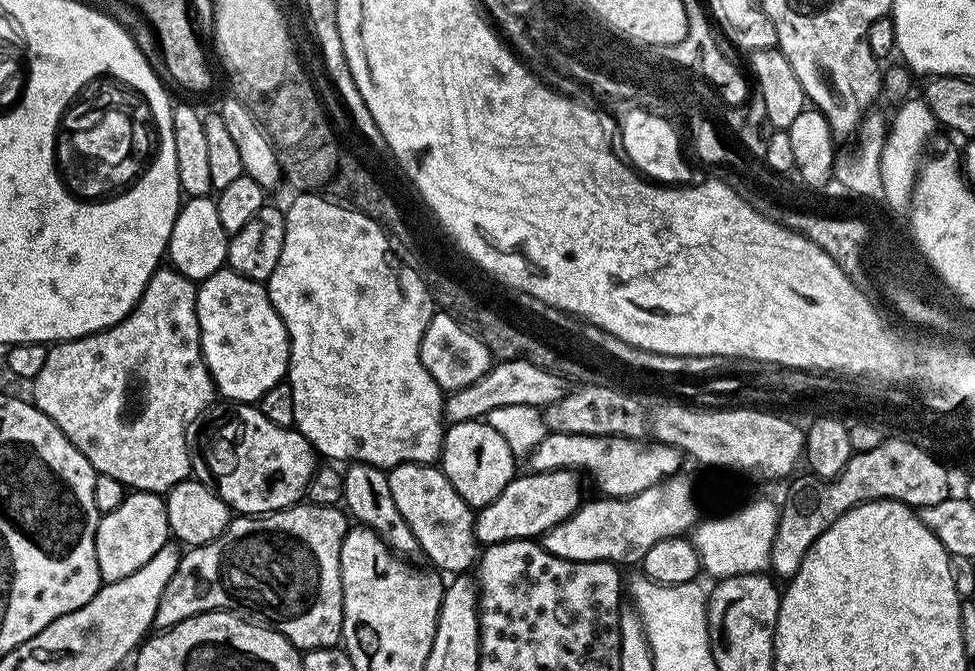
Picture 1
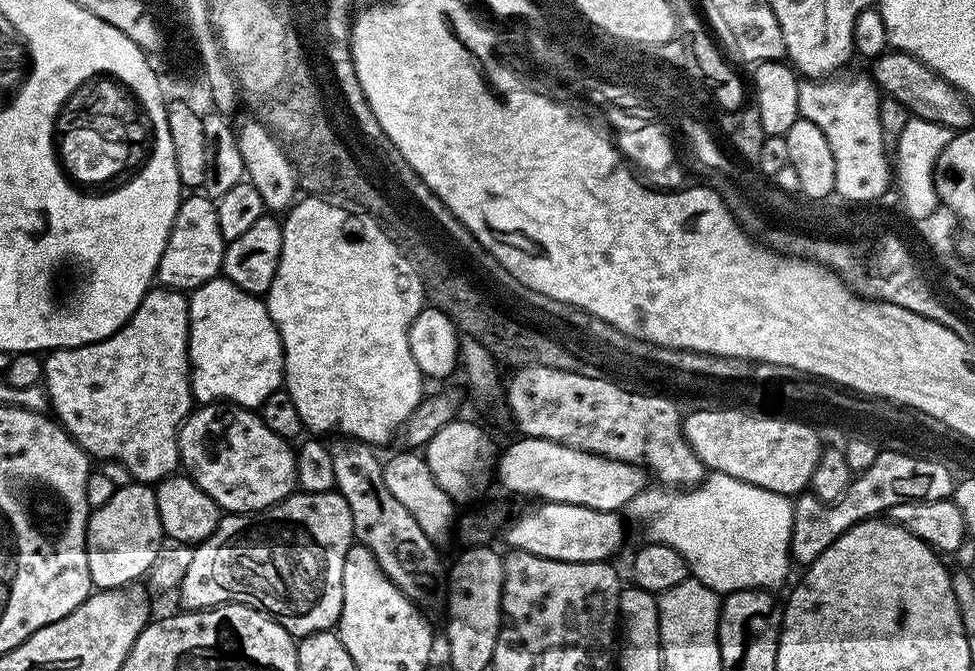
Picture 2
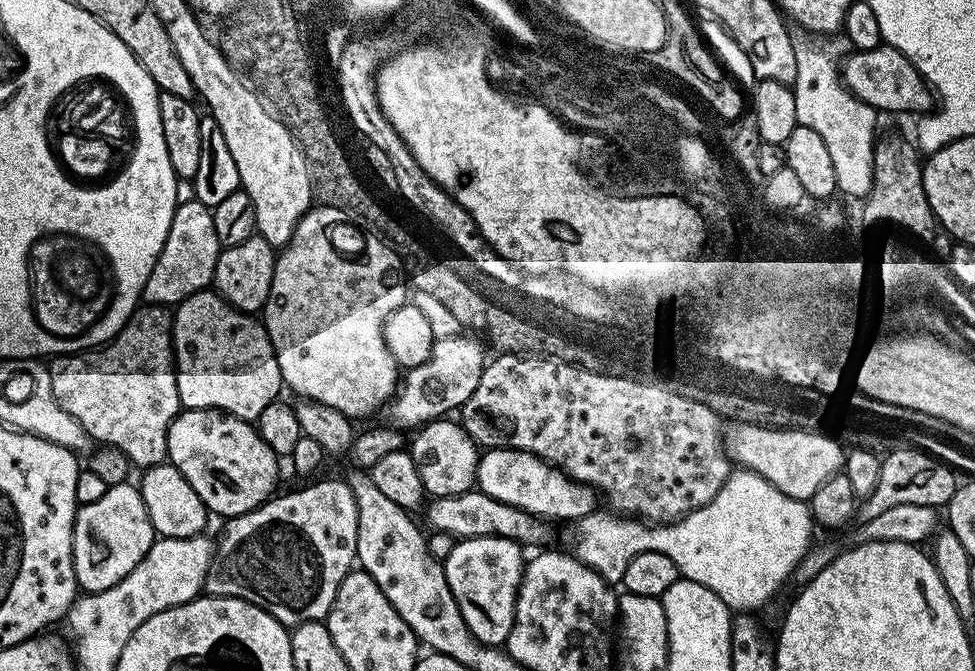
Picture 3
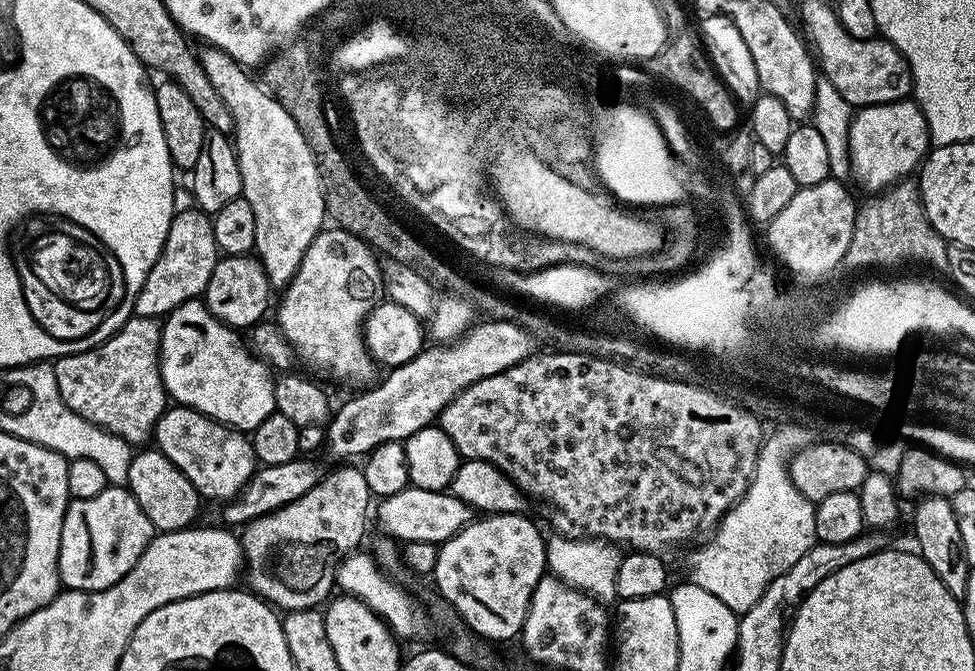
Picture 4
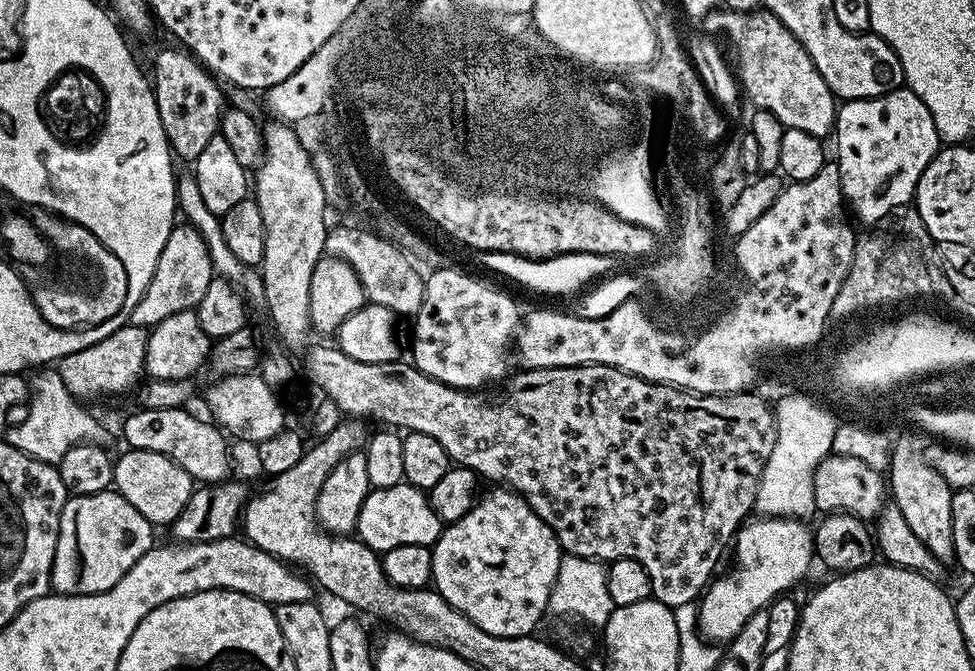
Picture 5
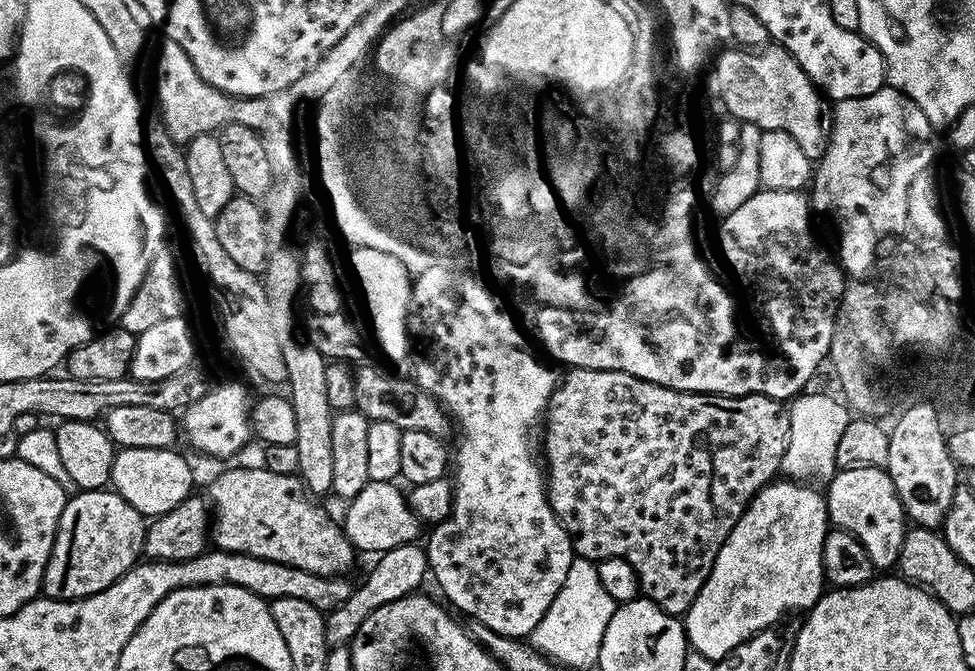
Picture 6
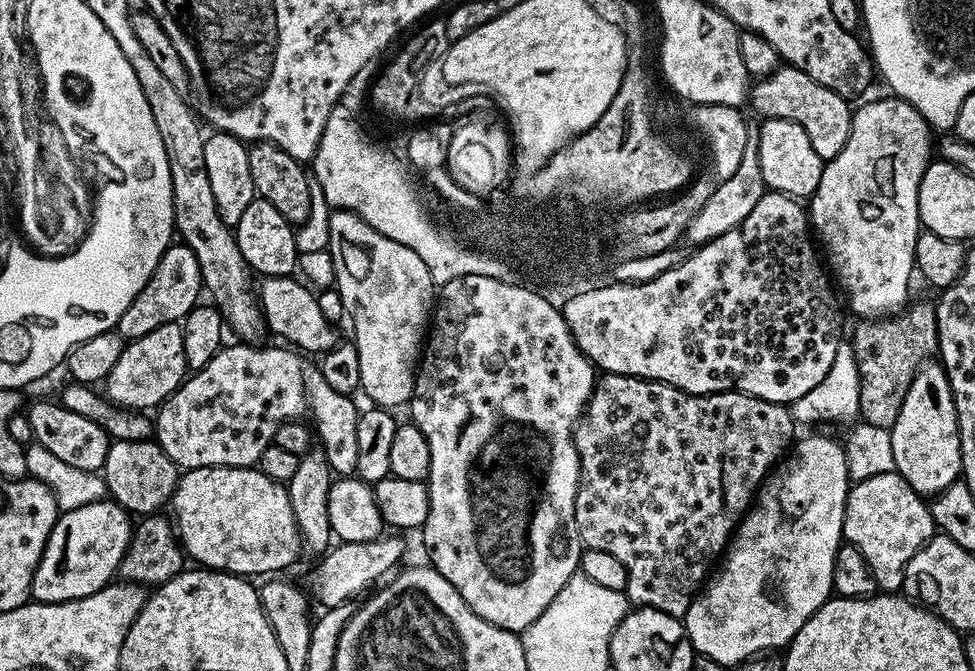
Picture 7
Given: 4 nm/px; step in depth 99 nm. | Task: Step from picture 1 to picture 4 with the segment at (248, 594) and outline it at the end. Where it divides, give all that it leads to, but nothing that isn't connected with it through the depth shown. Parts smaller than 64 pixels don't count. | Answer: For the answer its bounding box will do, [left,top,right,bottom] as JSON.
[239,466,370,613]

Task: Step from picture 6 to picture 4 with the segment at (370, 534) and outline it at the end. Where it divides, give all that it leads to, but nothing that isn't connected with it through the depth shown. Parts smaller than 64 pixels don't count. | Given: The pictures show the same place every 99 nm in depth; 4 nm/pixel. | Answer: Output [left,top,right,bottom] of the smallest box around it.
[374,486,474,546]

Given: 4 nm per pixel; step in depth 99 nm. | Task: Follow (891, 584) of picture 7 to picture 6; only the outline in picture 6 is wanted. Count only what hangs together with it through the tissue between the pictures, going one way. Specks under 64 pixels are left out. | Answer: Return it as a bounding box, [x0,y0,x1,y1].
[827,466,906,569]

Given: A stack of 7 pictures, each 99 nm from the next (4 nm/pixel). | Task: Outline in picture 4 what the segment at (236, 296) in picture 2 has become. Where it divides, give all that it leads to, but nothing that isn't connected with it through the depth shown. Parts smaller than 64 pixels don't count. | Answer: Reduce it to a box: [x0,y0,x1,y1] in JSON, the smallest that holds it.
[160,298,276,434]

